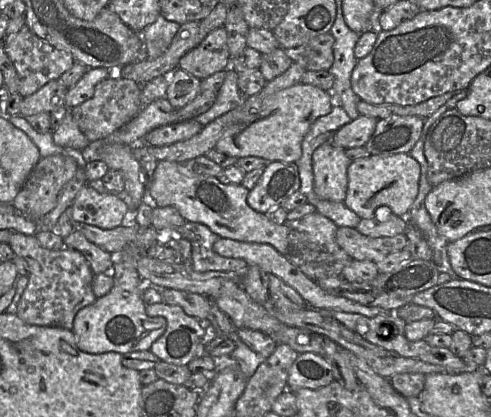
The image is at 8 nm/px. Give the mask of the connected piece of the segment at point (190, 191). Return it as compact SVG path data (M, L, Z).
M168 160L157 163L152 184L147 191L150 203L156 207L172 206L186 221L205 224L222 238L269 244L282 255L287 255L288 223L273 223L265 213L253 210L247 203L250 190L241 184L224 185L215 177L189 170L183 163Z

